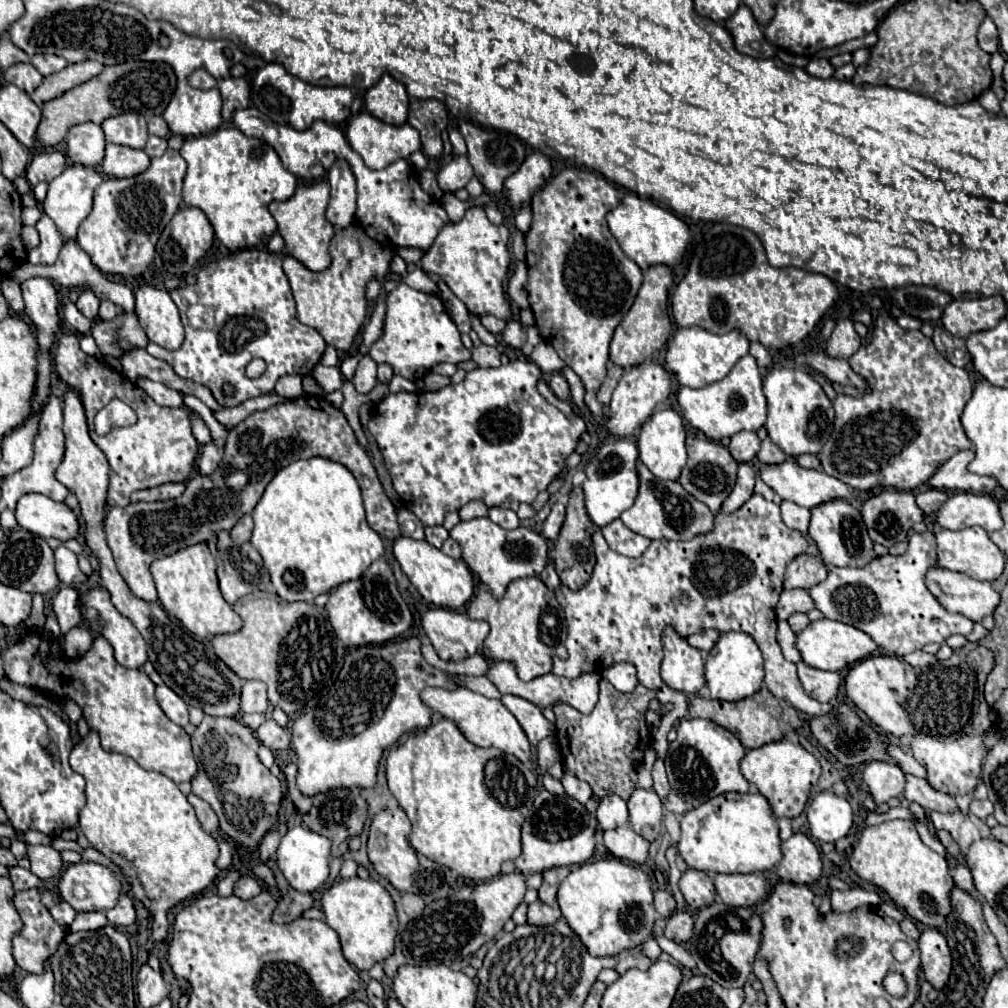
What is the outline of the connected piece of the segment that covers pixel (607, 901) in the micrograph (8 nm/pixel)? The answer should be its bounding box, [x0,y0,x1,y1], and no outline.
[557,858,657,956]

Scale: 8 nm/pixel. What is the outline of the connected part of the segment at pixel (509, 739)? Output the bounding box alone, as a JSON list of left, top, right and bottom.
[421,688,533,762]

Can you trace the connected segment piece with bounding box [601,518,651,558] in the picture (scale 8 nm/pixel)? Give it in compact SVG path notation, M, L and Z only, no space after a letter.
M619 518L613 520L611 524L603 526L601 532L603 532L607 544L611 546L611 550L615 550L615 552L619 552L623 556L631 556L631 558L641 556L645 552L645 548L651 544L649 538L635 534Z

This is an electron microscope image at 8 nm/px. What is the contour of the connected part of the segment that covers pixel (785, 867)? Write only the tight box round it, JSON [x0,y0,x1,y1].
[777,834,821,884]

